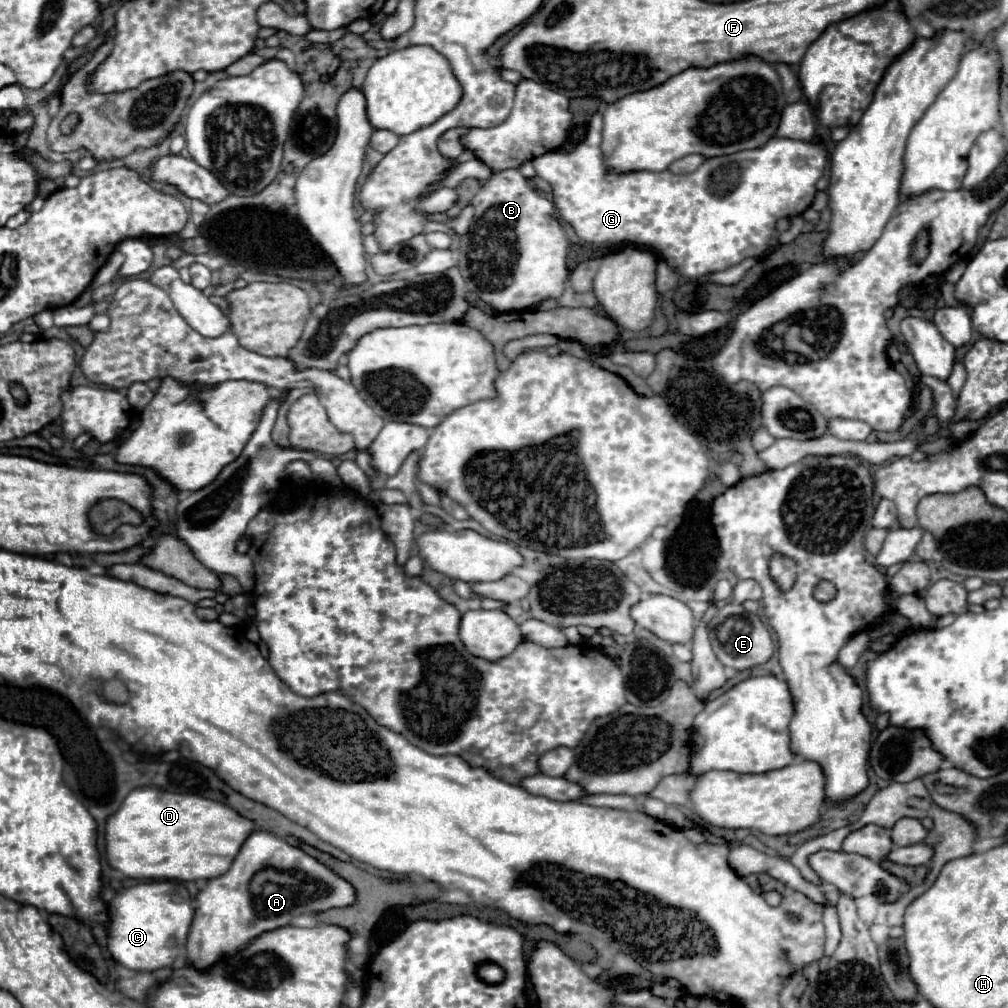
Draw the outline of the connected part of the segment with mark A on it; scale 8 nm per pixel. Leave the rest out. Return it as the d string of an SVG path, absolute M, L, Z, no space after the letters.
M259 828L243 842L231 868L207 880L195 902L195 916L187 938L187 962L205 970L223 954L235 954L235 950L247 946L251 938L287 926L293 916L351 906L355 902L355 888L337 874L331 874L321 862L315 862L315 858L303 854L303 850Z

